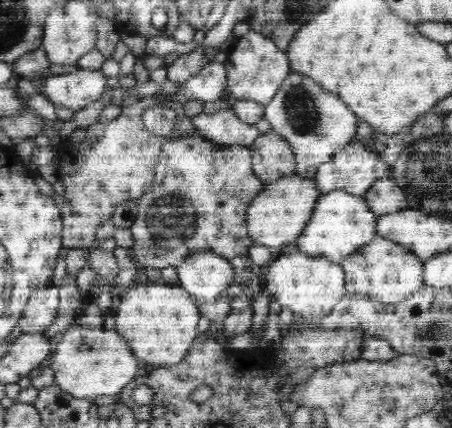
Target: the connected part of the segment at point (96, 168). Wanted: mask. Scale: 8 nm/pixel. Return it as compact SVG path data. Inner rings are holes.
M144 97L134 104L123 106L124 111L110 125L92 125L88 129L78 129L68 141L66 149L72 151L68 157L58 157L58 178L62 179L66 192L64 197L62 241L63 247L91 249L95 244L95 233L99 225L112 219L116 206L129 200L138 200L153 185L155 169L161 147L170 140L186 135L197 135L196 127L186 116L183 105L176 98ZM159 105L172 108L177 123L171 137L154 136L142 124L142 113L147 107Z

